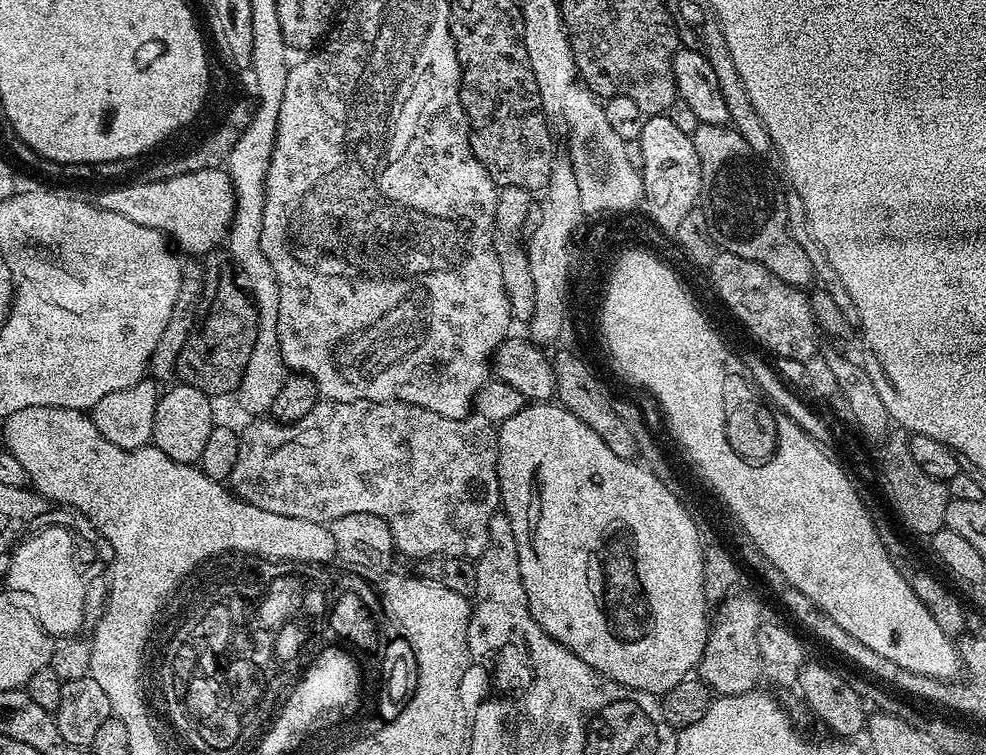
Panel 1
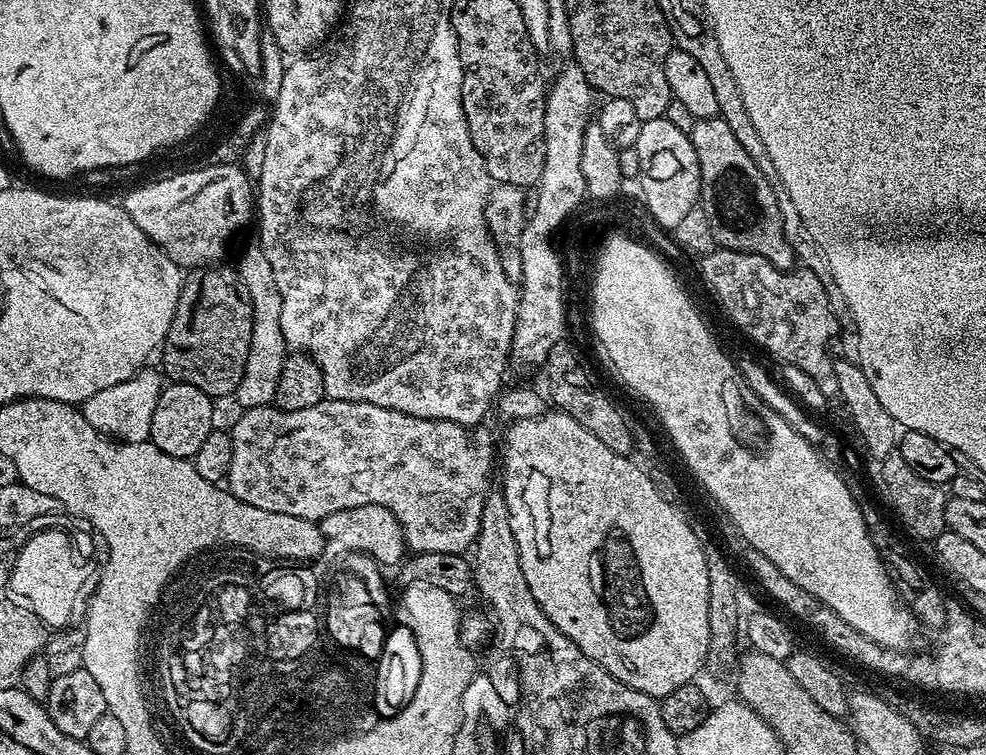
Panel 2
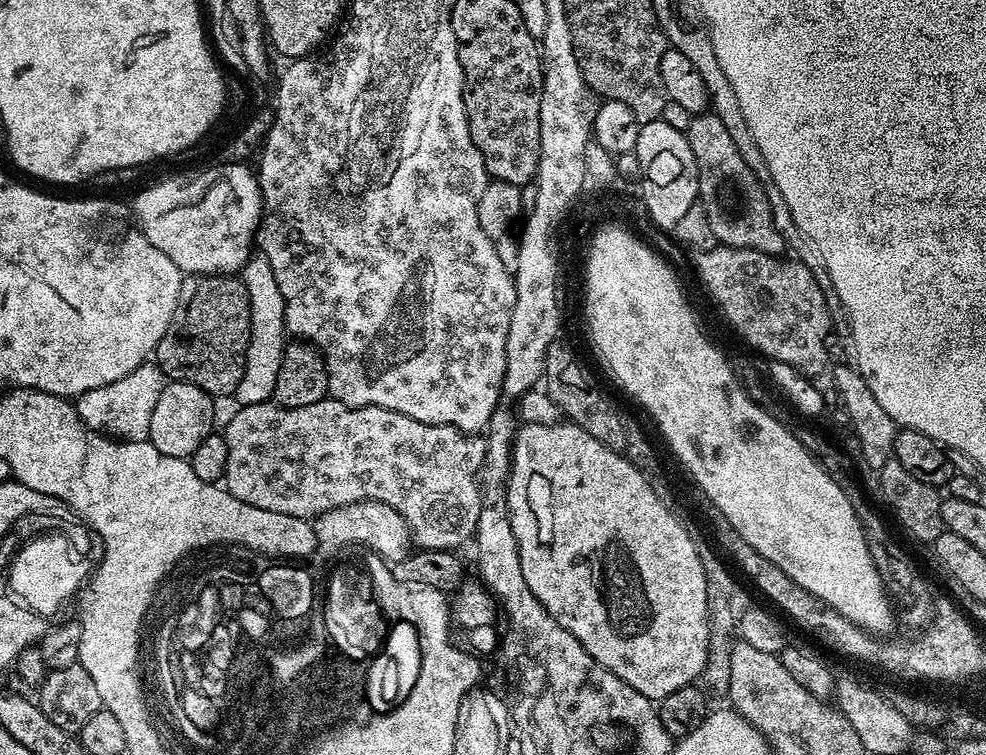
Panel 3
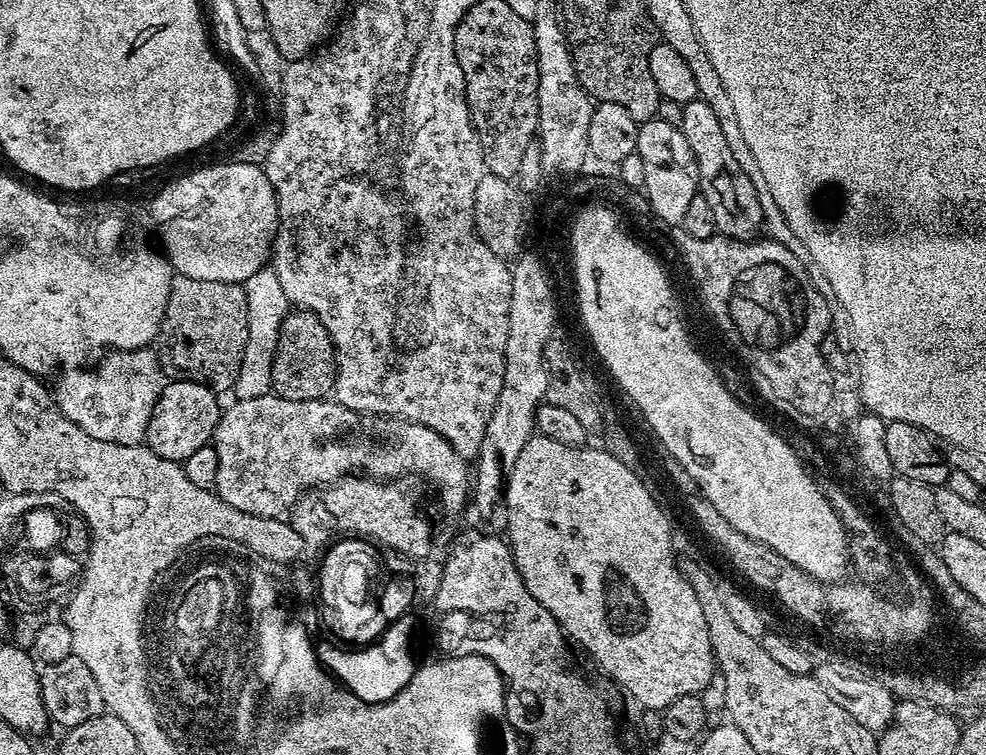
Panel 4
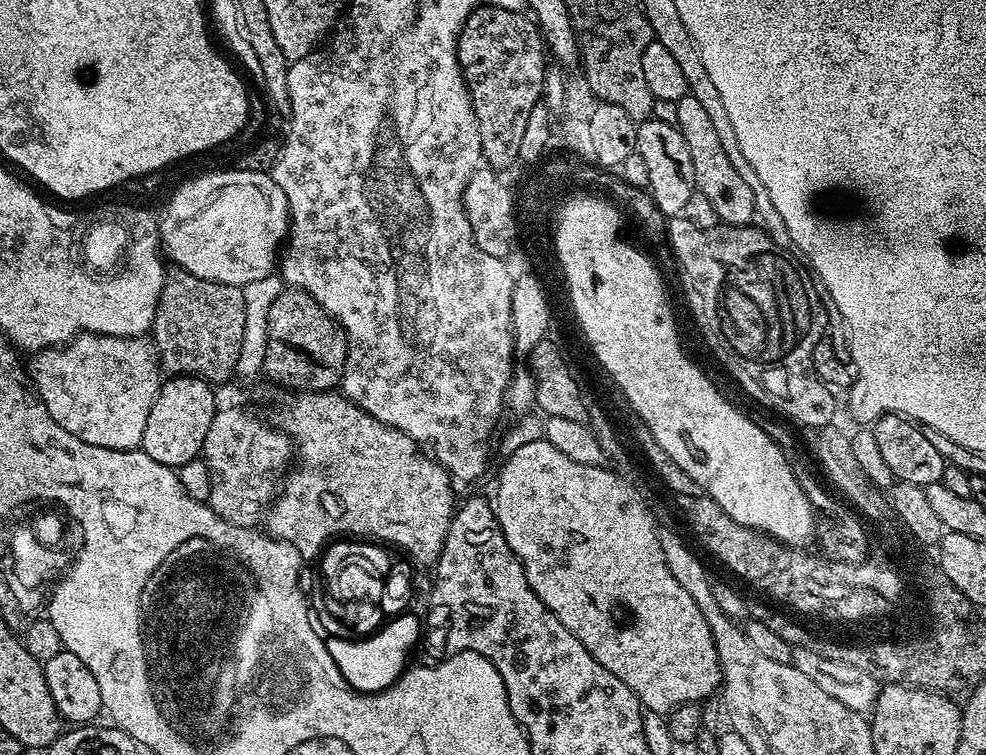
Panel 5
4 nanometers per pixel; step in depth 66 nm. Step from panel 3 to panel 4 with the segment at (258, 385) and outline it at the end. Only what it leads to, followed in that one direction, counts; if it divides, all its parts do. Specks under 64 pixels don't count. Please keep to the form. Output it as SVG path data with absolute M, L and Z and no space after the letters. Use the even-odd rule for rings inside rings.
M265 266L244 280L246 293L246 350L242 350L242 366L236 375L235 391L238 400L258 398L269 395L272 387L270 370L274 366L274 354L278 350L278 338L282 330L282 322L288 317L290 305L286 298L286 290L282 290L282 282L278 282L278 274L274 274L271 266Z

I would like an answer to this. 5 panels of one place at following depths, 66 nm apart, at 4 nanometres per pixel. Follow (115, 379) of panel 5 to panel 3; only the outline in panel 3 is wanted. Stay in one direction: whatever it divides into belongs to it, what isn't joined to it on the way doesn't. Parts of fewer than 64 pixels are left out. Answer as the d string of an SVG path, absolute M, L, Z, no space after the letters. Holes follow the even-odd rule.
M145 362L129 372L127 376L122 376L110 382L105 388L94 388L89 392L83 392L75 397L76 413L80 415L80 420L85 426L91 428L93 432L100 433L101 436L109 437L113 440L147 440L150 430L150 414L154 414L154 405L158 402L158 394L162 394L166 383L164 371L154 362Z

